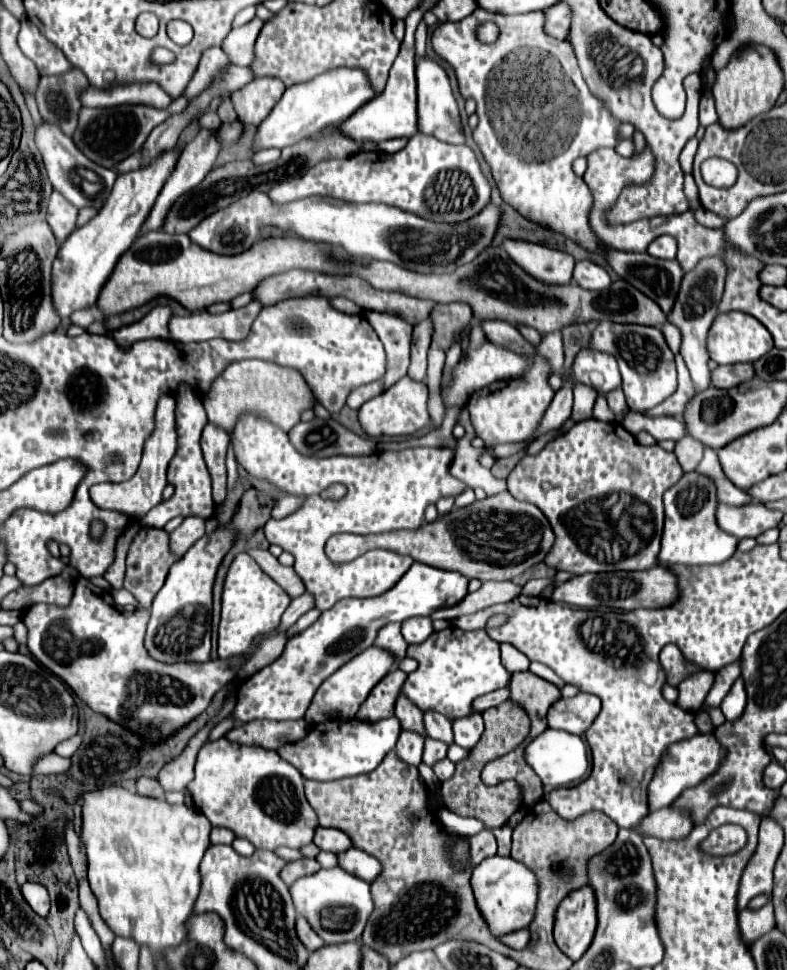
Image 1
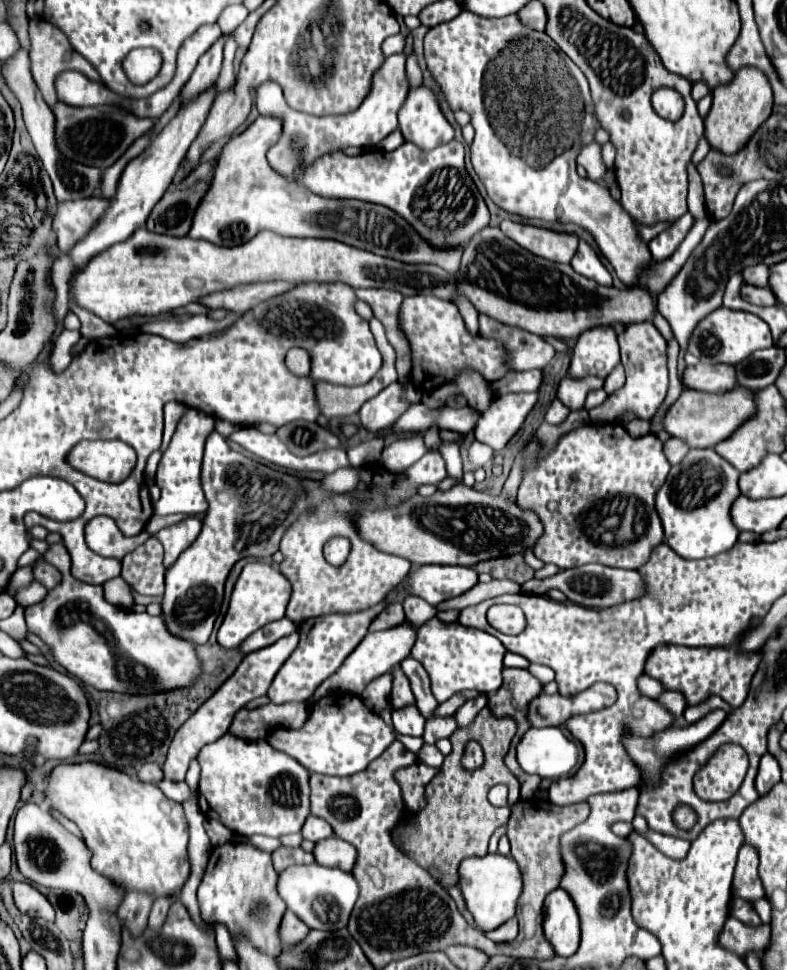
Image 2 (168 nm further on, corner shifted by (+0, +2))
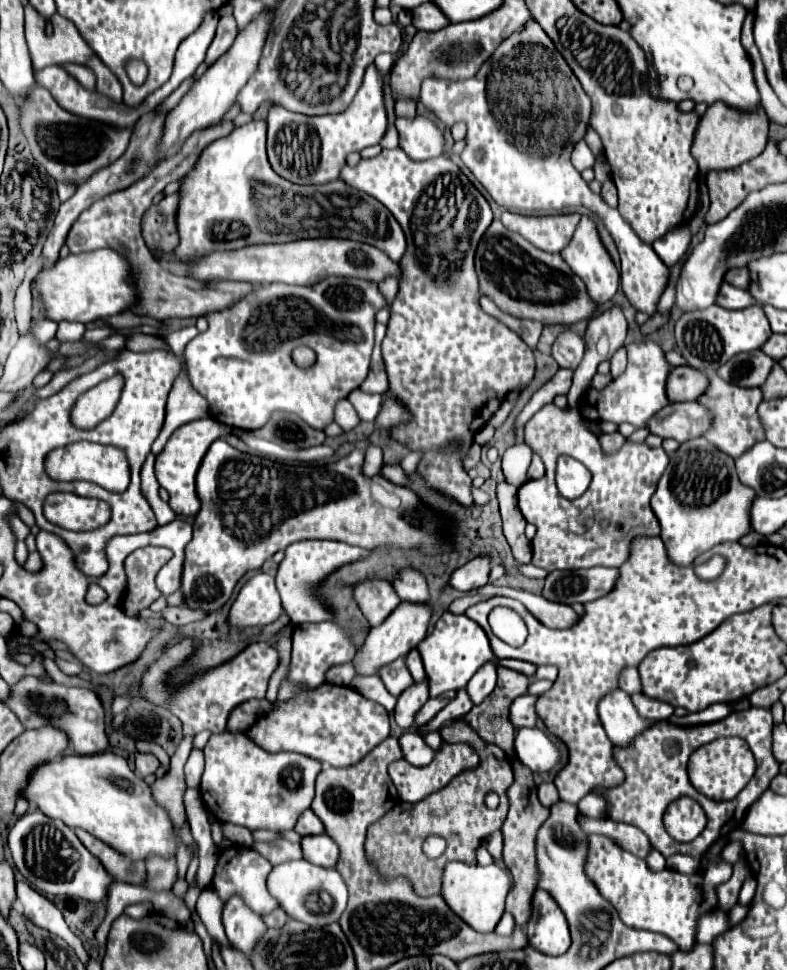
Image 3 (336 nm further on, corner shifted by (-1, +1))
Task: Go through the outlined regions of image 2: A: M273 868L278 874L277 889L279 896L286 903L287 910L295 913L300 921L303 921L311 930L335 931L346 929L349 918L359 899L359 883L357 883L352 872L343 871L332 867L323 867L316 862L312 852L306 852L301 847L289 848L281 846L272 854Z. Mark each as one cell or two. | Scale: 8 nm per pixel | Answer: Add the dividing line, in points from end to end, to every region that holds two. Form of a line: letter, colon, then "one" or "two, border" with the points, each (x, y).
A: two, border (316, 862), (293, 864), (277, 873)

